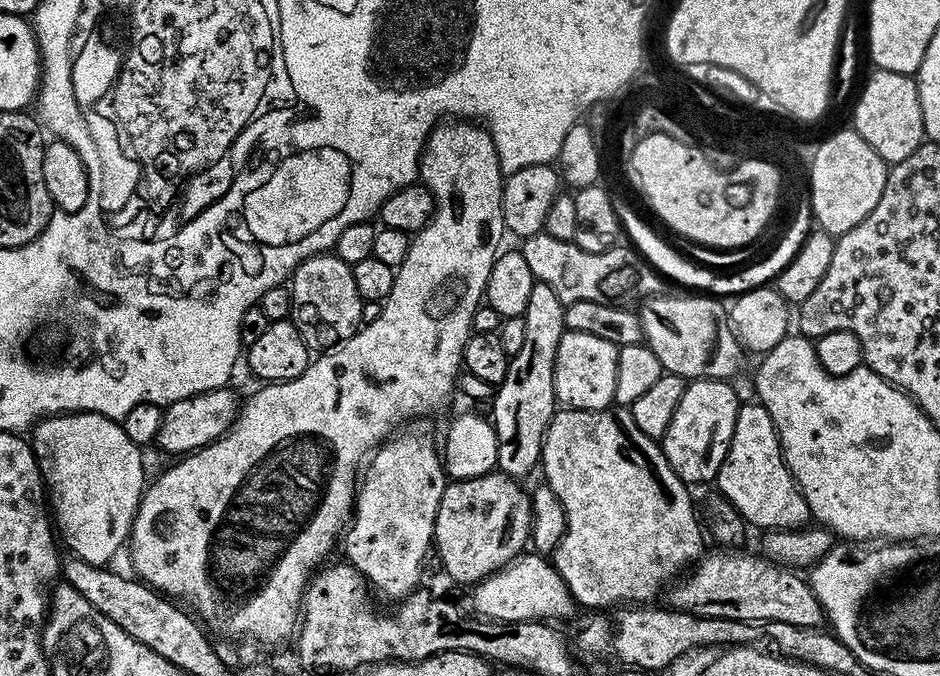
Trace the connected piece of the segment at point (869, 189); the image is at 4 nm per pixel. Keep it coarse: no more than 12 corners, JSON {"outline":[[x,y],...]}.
{"outline":[[855,130],[819,141],[819,231],[858,226],[889,165]]}

